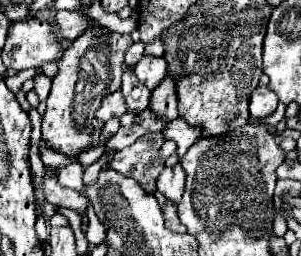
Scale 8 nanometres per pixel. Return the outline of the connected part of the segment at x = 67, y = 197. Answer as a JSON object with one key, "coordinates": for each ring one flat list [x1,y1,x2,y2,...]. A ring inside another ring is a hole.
{"coordinates":[[55,168,51,172,45,172,43,194,45,194,45,200,49,204,57,204,61,208,71,208,71,210,75,210,79,214,83,214,87,210,87,198,83,198,79,192,75,192,71,188,59,186]]}

